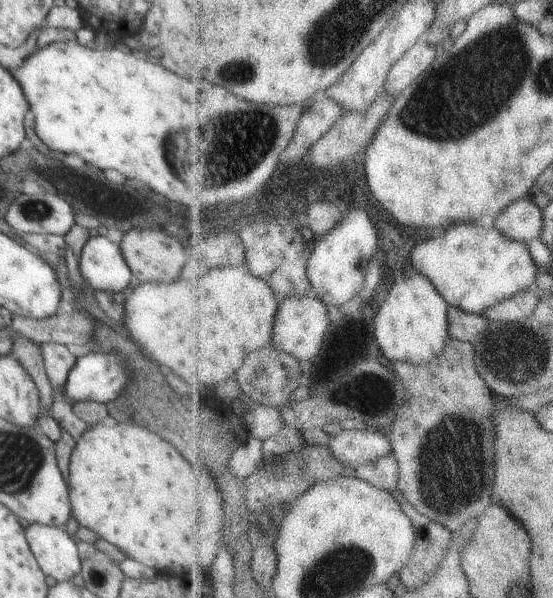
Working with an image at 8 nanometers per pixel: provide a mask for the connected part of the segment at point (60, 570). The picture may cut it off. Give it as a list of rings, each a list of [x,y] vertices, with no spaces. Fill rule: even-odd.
[[[31,523],[26,538],[46,576],[62,582],[80,573],[78,548],[64,528]]]

